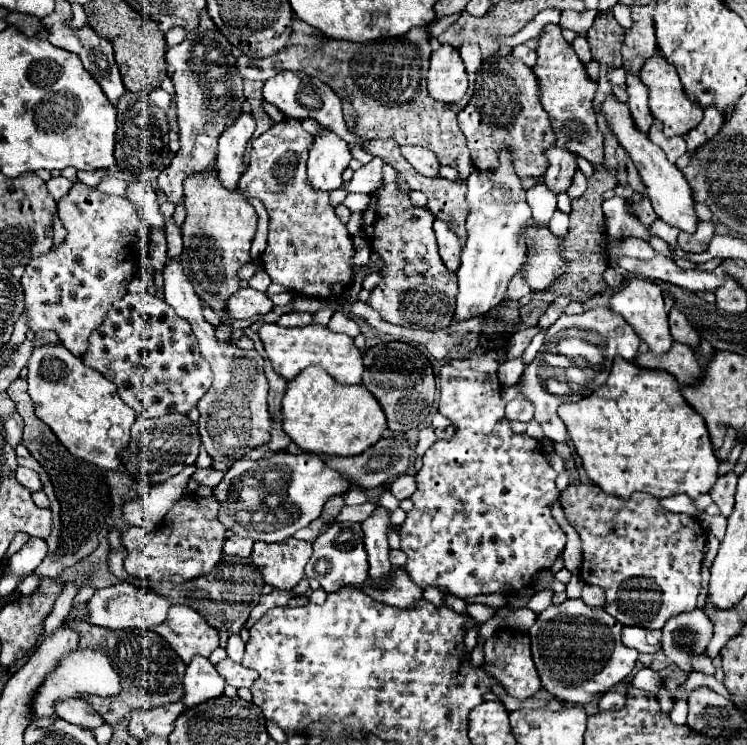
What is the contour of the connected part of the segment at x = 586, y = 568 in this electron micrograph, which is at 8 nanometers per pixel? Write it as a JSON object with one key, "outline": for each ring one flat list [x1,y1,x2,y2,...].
{"outline":[[583,483,577,489,569,485,559,503,583,543,581,579,605,591,605,611,621,625,663,629,667,619,697,607,707,535,695,517,667,511,649,493,621,499]]}

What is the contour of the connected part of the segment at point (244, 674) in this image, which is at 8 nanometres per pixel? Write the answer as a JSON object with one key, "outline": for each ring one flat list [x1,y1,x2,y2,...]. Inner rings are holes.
{"outline":[[231,659,221,661,221,663,217,665,217,671,219,671,219,675,223,675,225,681,227,681,229,685,233,685,235,689,241,689,241,687,249,689,249,687,253,685,253,681,257,679,257,671,247,669,247,667,243,667,243,665,239,665,239,663,233,663]]}

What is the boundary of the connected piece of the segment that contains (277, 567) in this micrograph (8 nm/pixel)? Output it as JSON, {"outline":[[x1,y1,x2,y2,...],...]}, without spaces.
{"outline":[[293,537,287,541,283,543,255,541,251,555,251,559,257,559,265,583,273,585,273,589,277,591,289,591,305,577,303,569,313,553,311,543,297,541]]}

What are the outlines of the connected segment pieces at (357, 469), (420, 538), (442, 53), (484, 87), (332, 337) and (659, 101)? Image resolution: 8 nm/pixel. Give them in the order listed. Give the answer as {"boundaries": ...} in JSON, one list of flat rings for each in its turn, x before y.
{"boundaries":[[[391,435,391,437,379,439,373,447,369,447,361,455,325,457,325,461,329,463,329,467,337,467,337,471,341,471,341,475,345,475,345,479,353,479,353,487,373,489,373,487,379,487,379,485,383,485,383,483,387,483,407,471,407,467,411,463,411,445,405,435]],[[485,351,485,353,473,353,469,359,455,359,455,361,447,361,445,367,439,373,441,379,441,397,439,397,439,413,449,417,453,421,453,425,457,427,457,433,451,439,437,439,423,455,423,469,415,475,417,479,417,491,413,493,413,503,415,507,407,513,407,519,401,523,399,527,399,537,401,537,401,551,407,553,407,563,405,563,405,571,409,575,409,579,419,587,437,587,443,589,443,593,467,599,467,597,475,597,475,595,491,595,491,593,515,593,527,585,531,585,533,575,537,571,549,569,555,559,563,553,565,549,565,533,559,527,559,523,553,519,551,515,551,503,559,497,559,491,555,487,555,479,557,473,555,469,549,465,549,461,545,459,541,445,537,439,529,437,527,433,517,435,511,429,511,421,505,417,505,403,501,399,501,385,497,381,497,351]],[[443,43,431,55,427,89,433,99,443,103,457,103,467,91,467,73,459,51]],[[487,59,477,73,475,93,467,107,459,111,459,127,467,137,473,165,479,171,495,171,499,167,499,151,511,149,511,161,519,177,545,175,549,161,545,151,555,145,555,133,547,111,539,101,539,81,533,71,519,71,517,59]],[[263,323,263,327,259,329,259,337,261,337,261,343,273,363,275,373,279,373,287,381,297,377,305,367,317,365,317,367,325,369,331,377,335,377,339,383,345,383,345,385,361,383,363,355,355,347,355,343,349,335,333,333,333,331,329,331,329,327,323,327,319,323,311,323,301,329,299,327,285,329,277,323]],[[655,53,651,59,647,59,639,77,649,89,651,115,653,119,663,123,663,131,667,137,685,135,689,129,697,127,697,123,703,119,703,111,701,107,697,107,697,103,689,103,689,99,685,99,685,93,681,91,681,81,677,79,677,69,671,63,667,63,663,55]]]}

